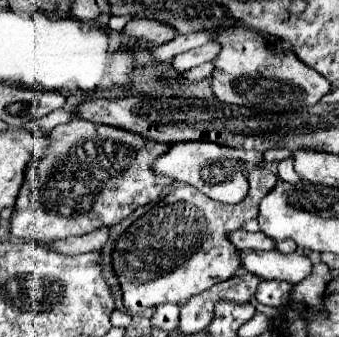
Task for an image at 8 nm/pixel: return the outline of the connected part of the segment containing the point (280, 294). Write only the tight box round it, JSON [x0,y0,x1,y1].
[255,280,293,306]

